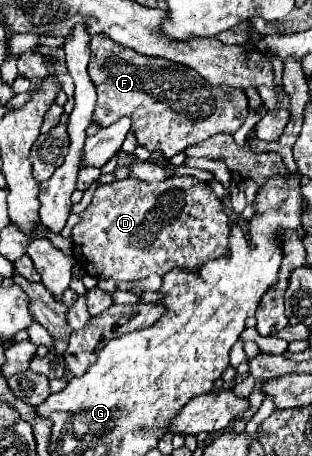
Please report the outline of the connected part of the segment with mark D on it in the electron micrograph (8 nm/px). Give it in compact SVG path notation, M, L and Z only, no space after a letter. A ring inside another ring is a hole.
M173 176L163 182L135 182L133 178L115 180L97 186L91 204L81 212L81 220L73 226L73 252L75 258L97 278L111 280L141 280L149 274L165 276L171 268L199 268L211 258L221 256L229 246L229 218L225 216L223 202L215 196L213 188L193 176Z

